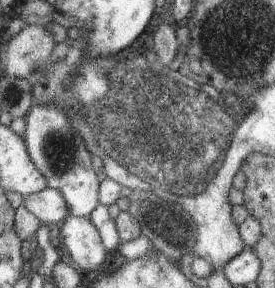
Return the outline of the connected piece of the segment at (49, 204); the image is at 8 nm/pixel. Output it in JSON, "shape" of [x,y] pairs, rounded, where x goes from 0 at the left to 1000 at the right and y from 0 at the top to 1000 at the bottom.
{"shape":[[[182,649],[87,688],[87,708],[98,729],[145,760],[149,774],[204,771],[218,781],[255,747],[236,688],[215,670],[215,660]]]}

